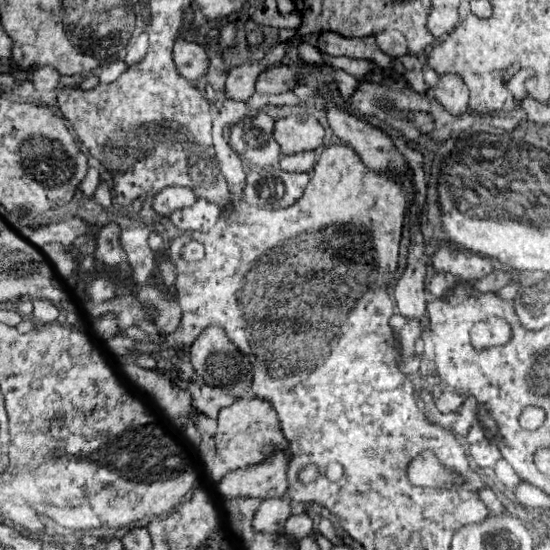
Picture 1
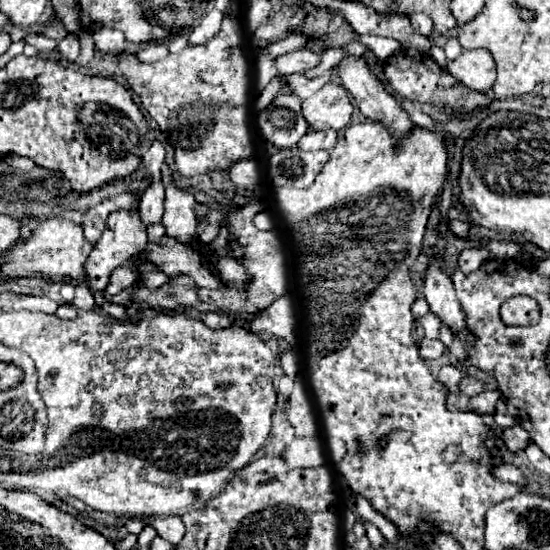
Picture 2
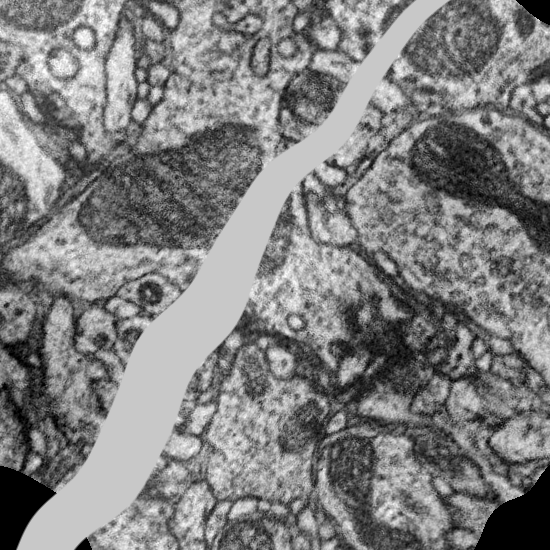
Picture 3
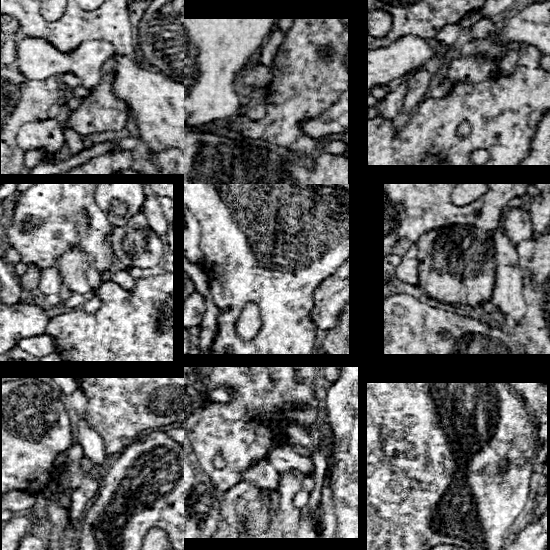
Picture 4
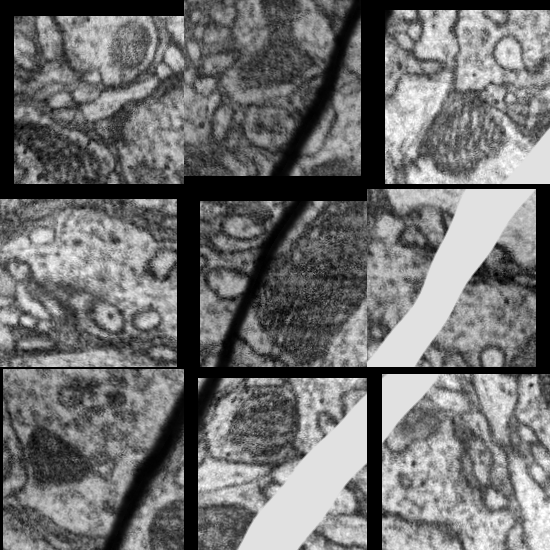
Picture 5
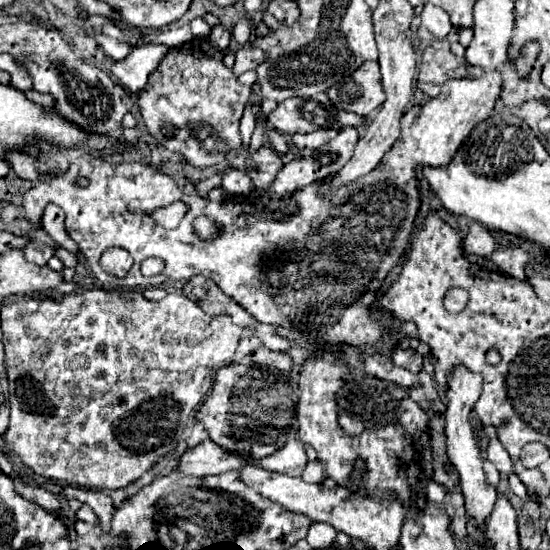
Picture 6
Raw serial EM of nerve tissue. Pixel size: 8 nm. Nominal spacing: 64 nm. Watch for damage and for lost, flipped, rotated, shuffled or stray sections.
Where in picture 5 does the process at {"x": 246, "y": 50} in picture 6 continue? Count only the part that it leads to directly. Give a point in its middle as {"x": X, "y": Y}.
{"x": 218, "y": 62}

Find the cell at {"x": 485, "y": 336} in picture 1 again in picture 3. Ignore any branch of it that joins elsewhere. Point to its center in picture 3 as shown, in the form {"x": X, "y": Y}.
{"x": 62, "y": 65}

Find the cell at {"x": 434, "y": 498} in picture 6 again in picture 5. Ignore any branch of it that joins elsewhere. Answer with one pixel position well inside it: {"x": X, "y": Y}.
{"x": 495, "y": 500}

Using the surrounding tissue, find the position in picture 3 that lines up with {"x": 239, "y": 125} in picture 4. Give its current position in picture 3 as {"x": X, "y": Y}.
{"x": 79, "y": 176}

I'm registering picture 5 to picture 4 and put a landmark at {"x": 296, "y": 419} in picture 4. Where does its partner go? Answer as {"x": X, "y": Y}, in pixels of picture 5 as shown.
{"x": 93, "y": 313}

